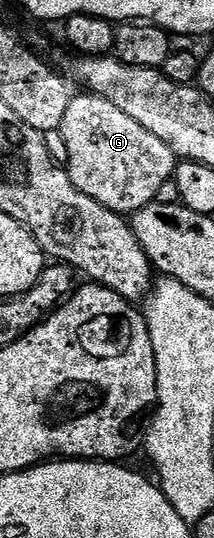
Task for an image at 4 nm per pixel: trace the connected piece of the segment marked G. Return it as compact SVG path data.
M81 92L82 95L73 96L69 109L66 111L66 119L62 119L59 129L62 131L62 139L66 139L70 159L66 166L70 179L82 195L90 195L102 207L110 207L110 211L121 215L137 213L142 207L153 204L156 201L158 191L162 191L162 183L173 180L178 164L178 158L158 135L146 131L146 127L140 126L135 119L130 119L126 111L114 107L110 99L99 97L97 93Z

